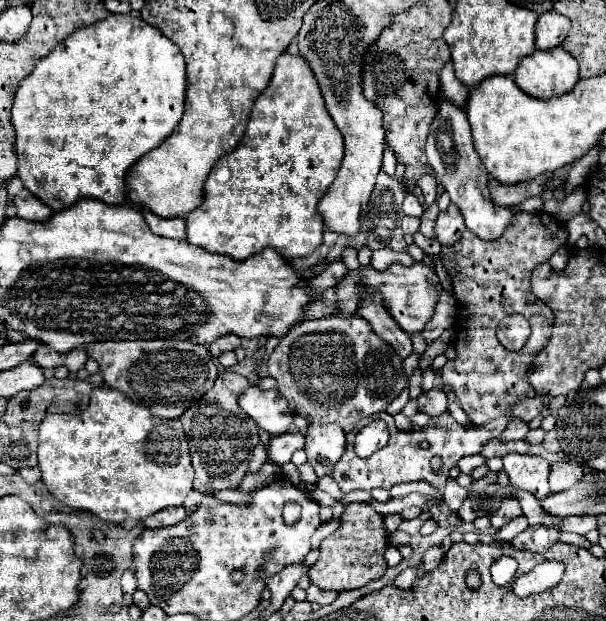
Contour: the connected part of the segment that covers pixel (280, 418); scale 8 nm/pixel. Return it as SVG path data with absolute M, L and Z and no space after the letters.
M253 385L239 397L239 403L241 409L269 435L283 435L293 423L293 413L277 389L261 391Z

